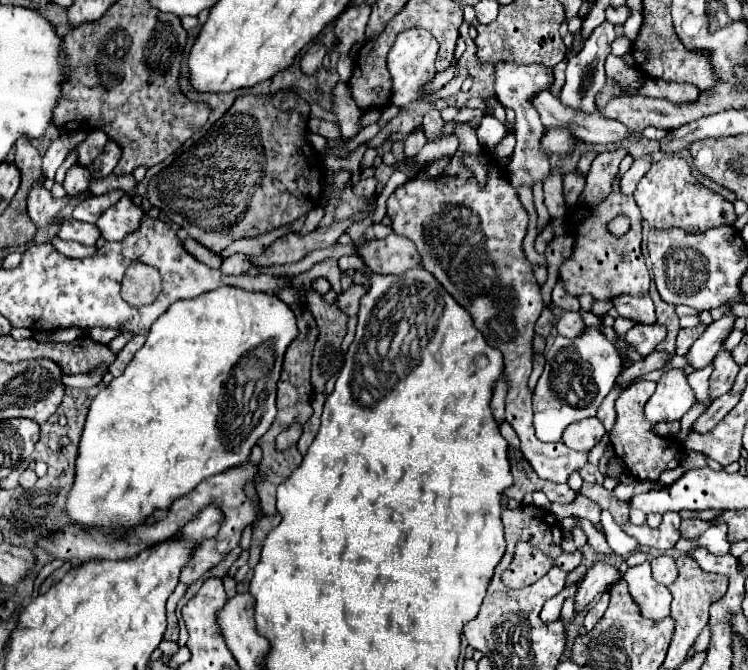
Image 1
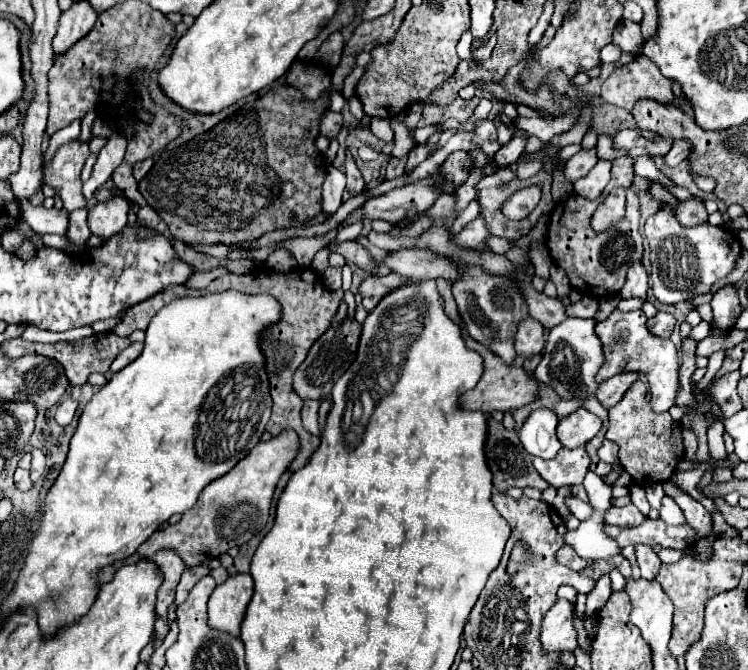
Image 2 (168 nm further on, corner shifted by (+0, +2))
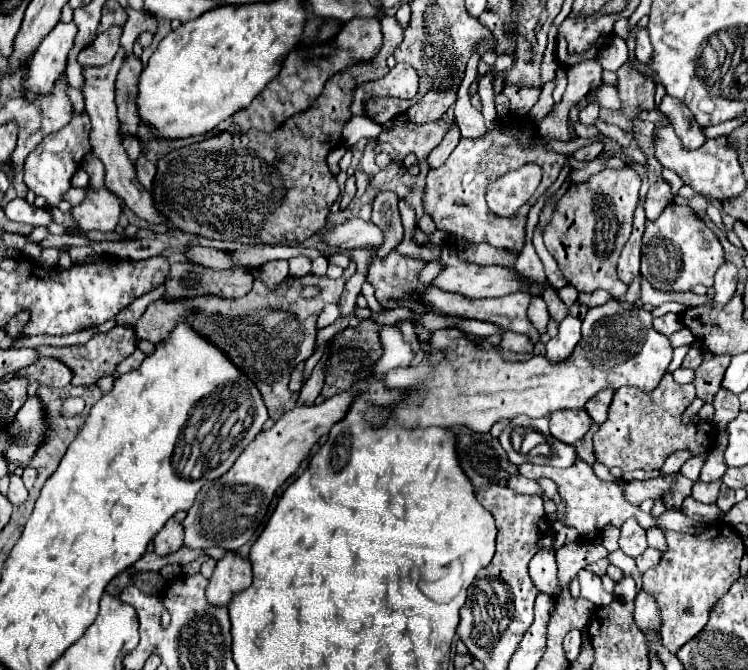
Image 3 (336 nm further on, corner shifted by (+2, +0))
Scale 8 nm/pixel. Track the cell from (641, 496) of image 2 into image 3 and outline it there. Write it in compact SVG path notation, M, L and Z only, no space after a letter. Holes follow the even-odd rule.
M628 520L620 528L620 550L632 558L640 556L648 548L646 532L636 524L636 520Z

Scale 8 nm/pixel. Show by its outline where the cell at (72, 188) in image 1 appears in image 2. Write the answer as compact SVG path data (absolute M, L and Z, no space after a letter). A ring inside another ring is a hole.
M20 200L20 212L22 220L40 234L58 234L66 236L68 232L68 212L64 208L52 208L46 210L44 206L34 208L28 200Z

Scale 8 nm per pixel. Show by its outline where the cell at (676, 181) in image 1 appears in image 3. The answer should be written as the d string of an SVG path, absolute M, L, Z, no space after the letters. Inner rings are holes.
M664 96L662 104L660 104L660 112L668 118L668 122L672 124L676 136L680 138L680 142L688 148L688 150L696 150L704 144L704 128L700 124L696 124L692 112L676 98Z

